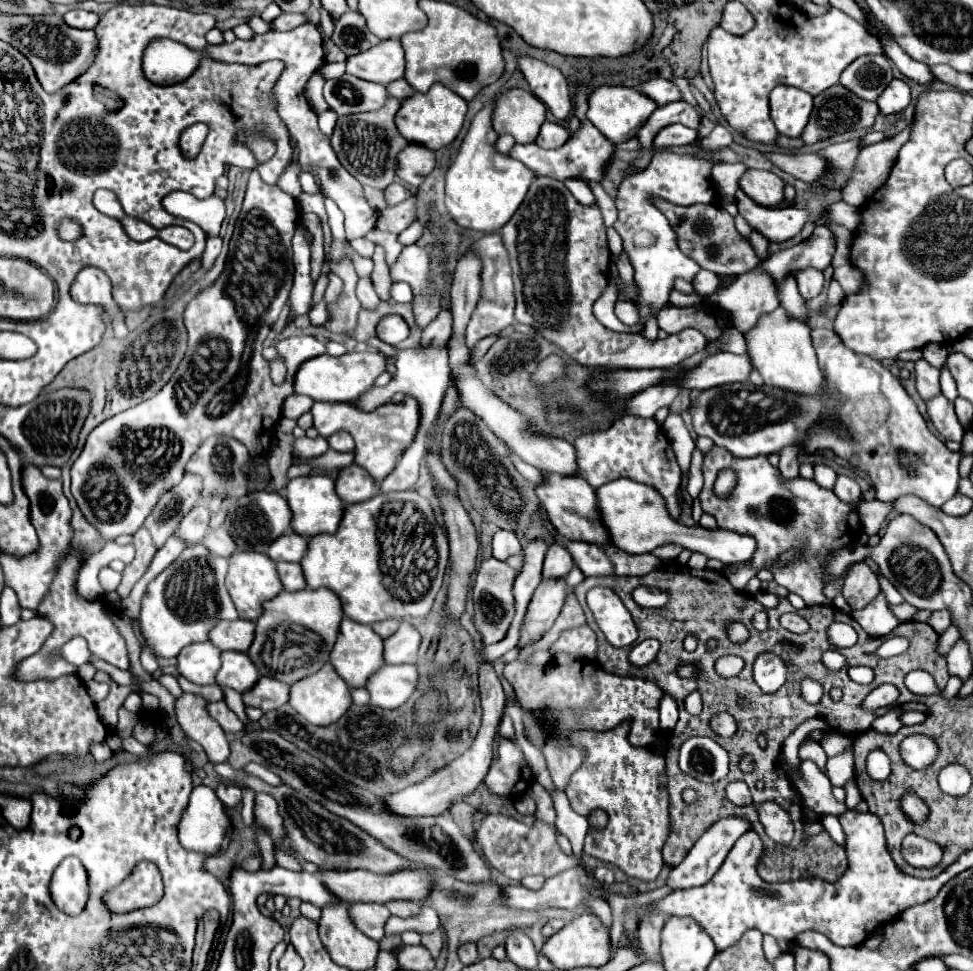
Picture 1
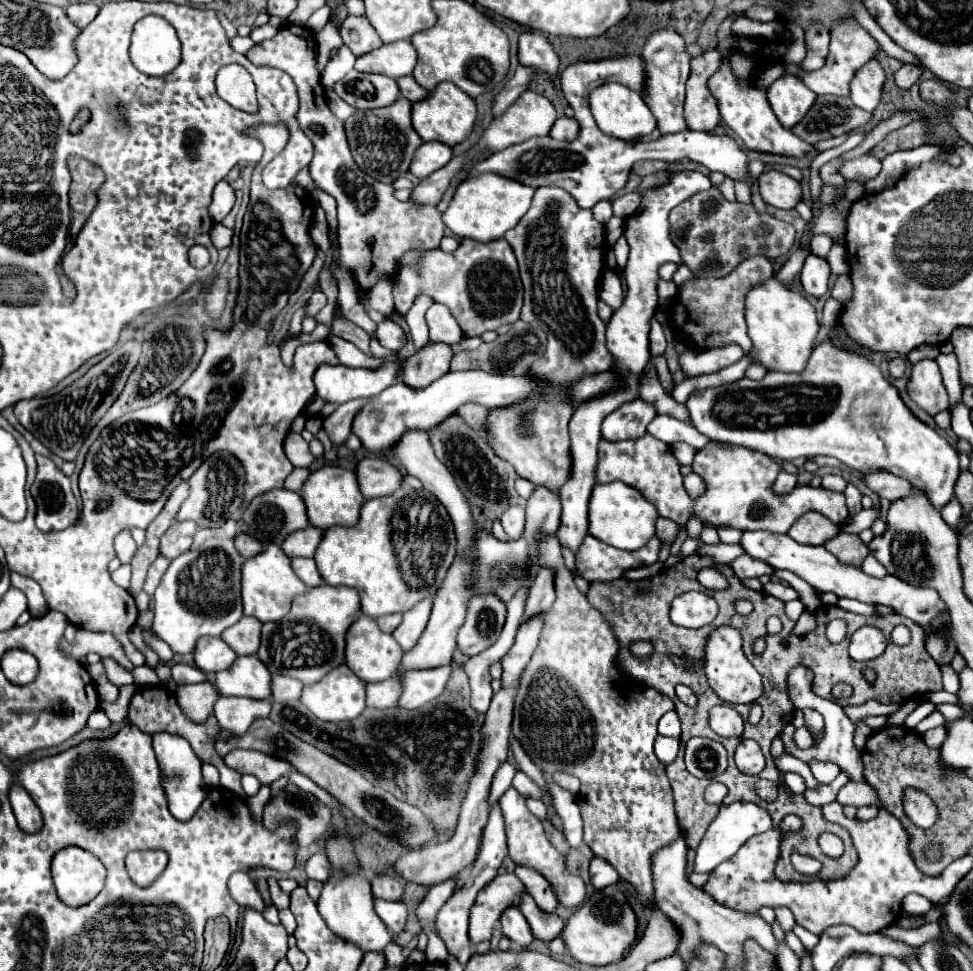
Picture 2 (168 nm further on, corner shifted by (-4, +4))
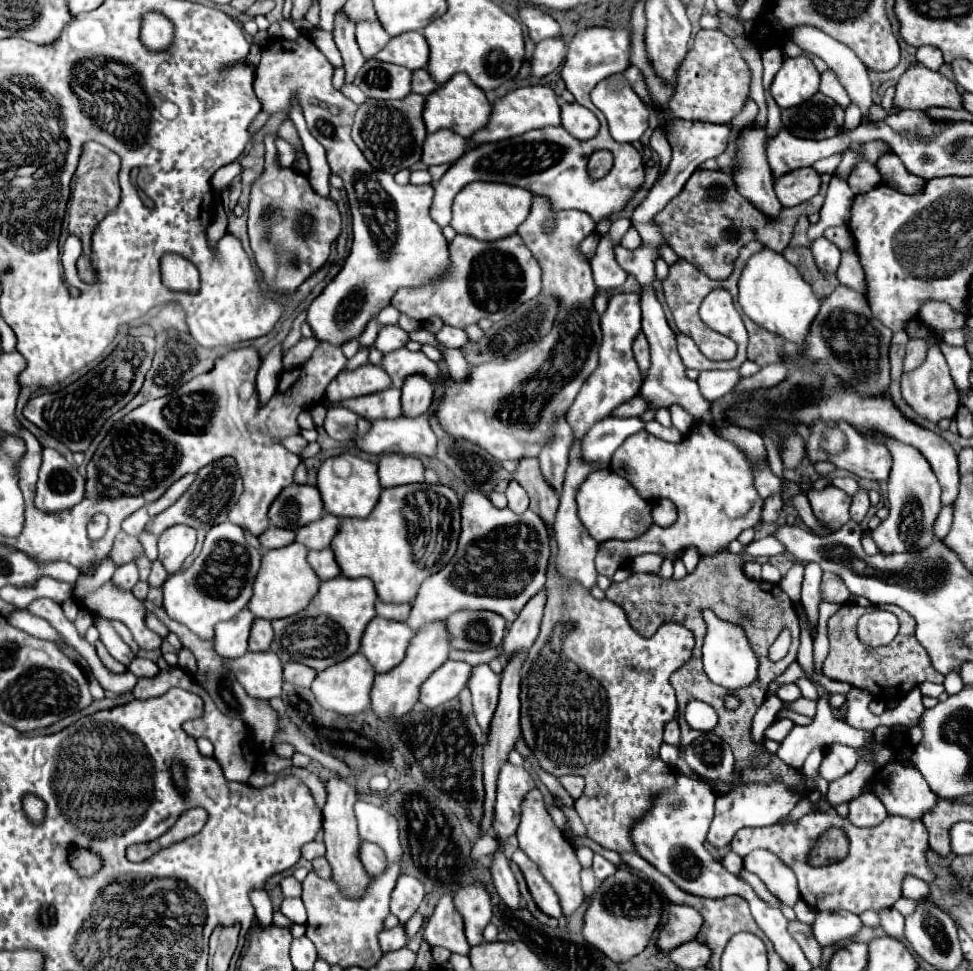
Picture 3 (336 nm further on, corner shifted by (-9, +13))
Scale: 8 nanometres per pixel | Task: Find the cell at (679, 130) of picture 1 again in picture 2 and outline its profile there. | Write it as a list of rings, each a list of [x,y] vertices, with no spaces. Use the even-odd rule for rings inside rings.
[[[663,28],[653,32],[653,36],[647,38],[643,46],[643,62],[645,62],[645,84],[641,90],[641,96],[645,104],[649,104],[649,110],[657,118],[657,130],[661,134],[673,134],[687,130],[685,118],[683,118],[683,100],[685,100],[685,82],[689,76],[689,52],[685,40],[673,30]]]

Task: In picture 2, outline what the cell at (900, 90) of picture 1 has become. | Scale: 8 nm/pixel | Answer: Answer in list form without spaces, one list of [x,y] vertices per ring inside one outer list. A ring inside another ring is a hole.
[[[903,64],[895,72],[895,82],[897,82],[899,88],[907,90],[907,88],[911,88],[917,82],[917,78],[921,76],[921,72],[923,72],[923,68],[919,64]]]

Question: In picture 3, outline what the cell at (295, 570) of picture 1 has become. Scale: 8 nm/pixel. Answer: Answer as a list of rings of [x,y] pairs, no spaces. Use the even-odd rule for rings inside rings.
[[[322,549],[322,551],[308,551],[308,563],[314,569],[314,573],[326,581],[336,575],[340,575],[340,567],[334,561],[332,549]]]

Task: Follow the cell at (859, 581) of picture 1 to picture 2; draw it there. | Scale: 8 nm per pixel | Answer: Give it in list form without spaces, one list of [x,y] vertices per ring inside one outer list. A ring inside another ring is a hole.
[[[839,532],[835,538],[827,540],[823,546],[829,552],[833,552],[841,562],[849,562],[849,564],[857,564],[857,566],[861,566],[861,562],[869,554],[867,544],[863,544],[857,534]]]

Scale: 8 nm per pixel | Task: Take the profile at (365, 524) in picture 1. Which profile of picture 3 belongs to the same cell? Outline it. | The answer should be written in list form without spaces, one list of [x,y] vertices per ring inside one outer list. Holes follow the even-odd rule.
[[[410,483],[384,489],[366,519],[342,519],[330,547],[342,575],[372,579],[380,601],[412,603],[422,581],[452,559],[458,537],[460,501],[456,493],[438,483]]]

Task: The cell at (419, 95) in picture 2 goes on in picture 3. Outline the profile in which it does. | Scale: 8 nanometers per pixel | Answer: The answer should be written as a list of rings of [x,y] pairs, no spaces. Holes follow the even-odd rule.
[[[426,69],[412,71],[412,91],[414,91],[414,93],[430,95],[436,87],[438,87],[438,83],[428,75],[428,71],[426,71]]]

